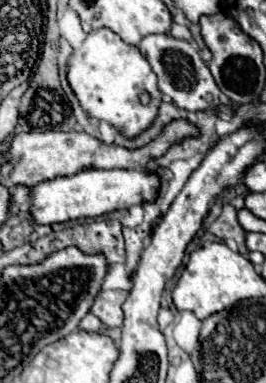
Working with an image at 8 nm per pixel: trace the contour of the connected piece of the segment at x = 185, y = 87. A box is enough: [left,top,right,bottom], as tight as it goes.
[139,34,221,112]

